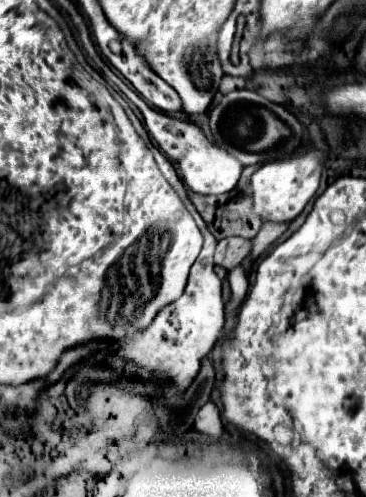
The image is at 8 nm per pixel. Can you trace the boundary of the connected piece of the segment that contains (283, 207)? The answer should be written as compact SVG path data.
M305 145L307 153L295 153L289 159L271 161L259 167L251 177L251 191L253 191L253 211L263 221L283 223L293 221L309 203L309 199L317 193L317 185L321 179L321 169L325 155L309 145Z

